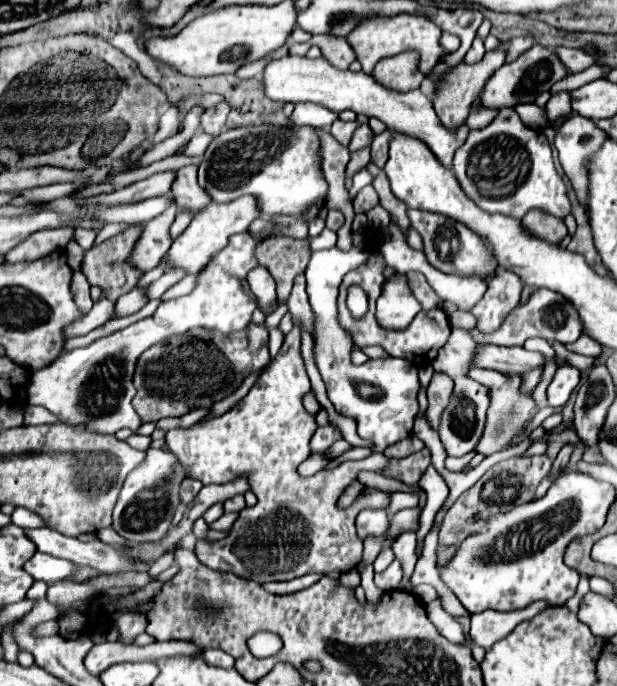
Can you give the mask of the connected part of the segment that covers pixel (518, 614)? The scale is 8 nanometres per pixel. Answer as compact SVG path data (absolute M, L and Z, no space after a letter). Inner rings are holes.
M540 600L540 602L528 604L522 610L512 610L512 612L486 610L480 614L472 614L470 642L476 646L482 646L484 650L490 650L498 640L502 640L502 636L510 634L522 620L530 620L544 608L548 608L548 604Z

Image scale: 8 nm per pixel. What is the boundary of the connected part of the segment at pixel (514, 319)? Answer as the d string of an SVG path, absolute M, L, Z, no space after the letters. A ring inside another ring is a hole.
M540 288L540 290L534 290L528 298L528 302L516 306L508 316L506 320L502 322L502 326L492 332L492 334L484 334L484 332L476 332L472 330L472 338L476 340L476 344L498 344L498 346L516 346L516 344L524 344L524 340L532 338L532 336L538 336L538 338L544 338L548 342L574 342L582 336L582 324L580 324L580 318L576 314L576 310L572 308L572 304L558 292L552 292L552 290L546 290L546 288Z

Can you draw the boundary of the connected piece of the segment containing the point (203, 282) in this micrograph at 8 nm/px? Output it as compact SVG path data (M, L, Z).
M250 234L232 236L228 246L200 272L200 284L192 294L166 300L158 306L156 314L110 336L98 338L86 348L76 348L54 360L50 366L36 370L28 384L30 388L26 390L26 402L48 408L62 424L84 424L90 432L116 434L120 428L136 432L142 426L142 420L138 420L138 414L132 408L132 398L136 394L132 374L138 356L166 336L182 334L190 328L216 328L220 332L244 330L250 324L256 304L242 292L240 280L258 266L254 260L254 248L256 240Z

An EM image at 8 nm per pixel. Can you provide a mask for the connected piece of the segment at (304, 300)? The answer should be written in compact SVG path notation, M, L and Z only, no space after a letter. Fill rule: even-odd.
M300 274L294 280L294 288L292 288L292 294L286 300L286 304L288 304L288 312L292 314L294 320L300 322L302 330L308 332L310 336L314 336L314 332L310 332L310 324L314 322L314 312L310 312L310 304L308 304L308 296L306 296L304 274Z

